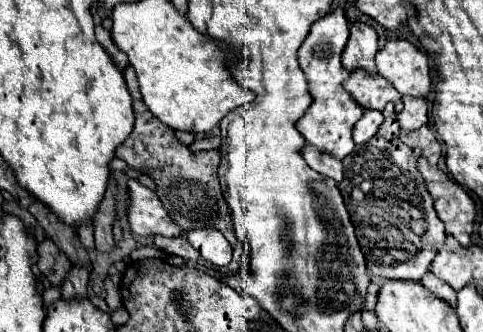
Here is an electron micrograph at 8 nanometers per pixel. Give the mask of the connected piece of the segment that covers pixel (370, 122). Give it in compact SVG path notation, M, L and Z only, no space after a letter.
M366 110L364 116L358 120L358 124L354 126L354 132L352 132L354 142L356 144L366 144L378 132L382 122L384 122L382 112L378 112L378 110Z

